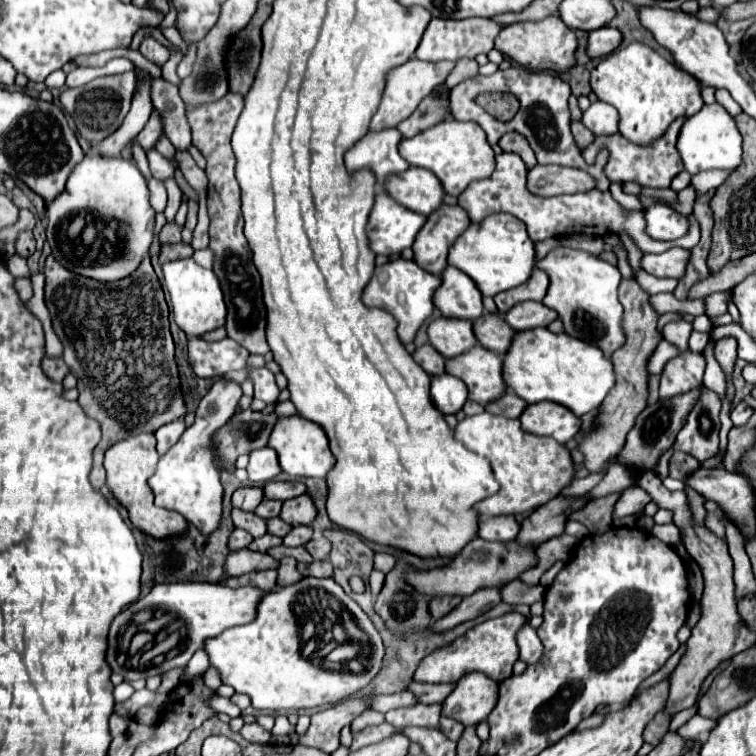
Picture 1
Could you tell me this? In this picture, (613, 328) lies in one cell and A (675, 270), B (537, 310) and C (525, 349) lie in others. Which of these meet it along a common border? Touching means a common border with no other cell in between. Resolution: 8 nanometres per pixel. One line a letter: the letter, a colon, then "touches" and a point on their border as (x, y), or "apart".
A: apart
B: touches (551, 308)
C: touches (588, 343)

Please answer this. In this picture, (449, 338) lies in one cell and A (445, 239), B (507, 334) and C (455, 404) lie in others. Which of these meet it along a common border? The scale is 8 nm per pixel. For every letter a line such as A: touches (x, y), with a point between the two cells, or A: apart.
A: apart
B: touches (473, 333)
C: apart

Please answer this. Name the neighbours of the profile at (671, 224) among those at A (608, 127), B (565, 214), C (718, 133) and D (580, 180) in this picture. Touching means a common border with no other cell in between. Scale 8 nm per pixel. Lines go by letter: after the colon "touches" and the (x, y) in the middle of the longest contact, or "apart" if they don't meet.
A: apart
B: touches (664, 240)
C: apart
D: apart

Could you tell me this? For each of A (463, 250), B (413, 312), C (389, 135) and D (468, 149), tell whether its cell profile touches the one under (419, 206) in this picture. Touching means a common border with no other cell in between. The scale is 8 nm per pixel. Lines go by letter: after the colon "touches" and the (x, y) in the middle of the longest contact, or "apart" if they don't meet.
A: apart
B: apart
C: touches (394, 174)
D: touches (432, 173)

